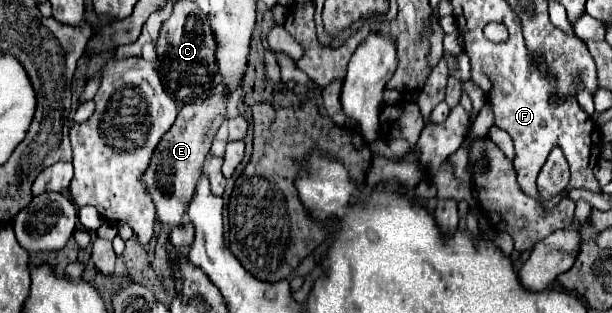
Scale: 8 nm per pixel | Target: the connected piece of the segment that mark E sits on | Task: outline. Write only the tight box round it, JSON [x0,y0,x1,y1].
[142,94,226,224]

